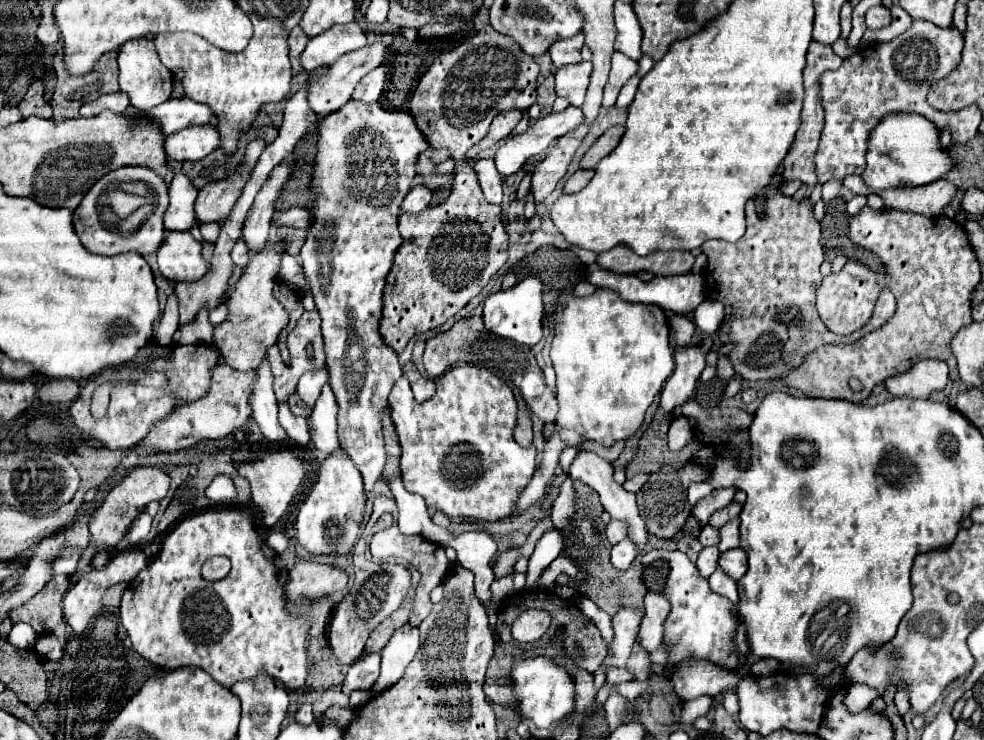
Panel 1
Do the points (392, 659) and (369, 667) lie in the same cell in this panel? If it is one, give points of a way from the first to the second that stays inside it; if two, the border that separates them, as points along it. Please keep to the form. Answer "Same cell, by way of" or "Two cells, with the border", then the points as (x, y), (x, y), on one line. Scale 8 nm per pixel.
Two cells, with the border (367, 691), (369, 690), (369, 688), (372, 688), (375, 685), (375, 682), (377, 682), (378, 677), (380, 676), (380, 665), (382, 660), (381, 653)

